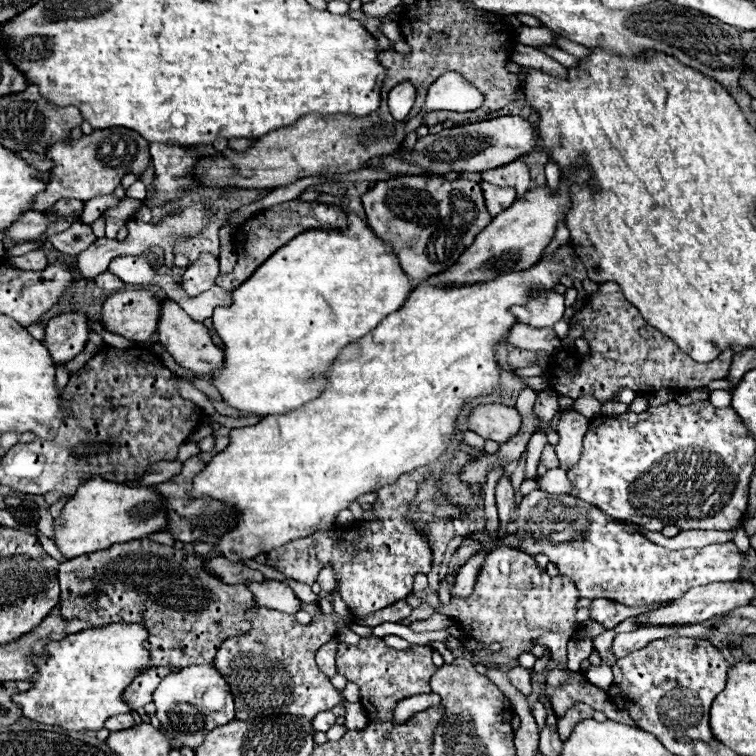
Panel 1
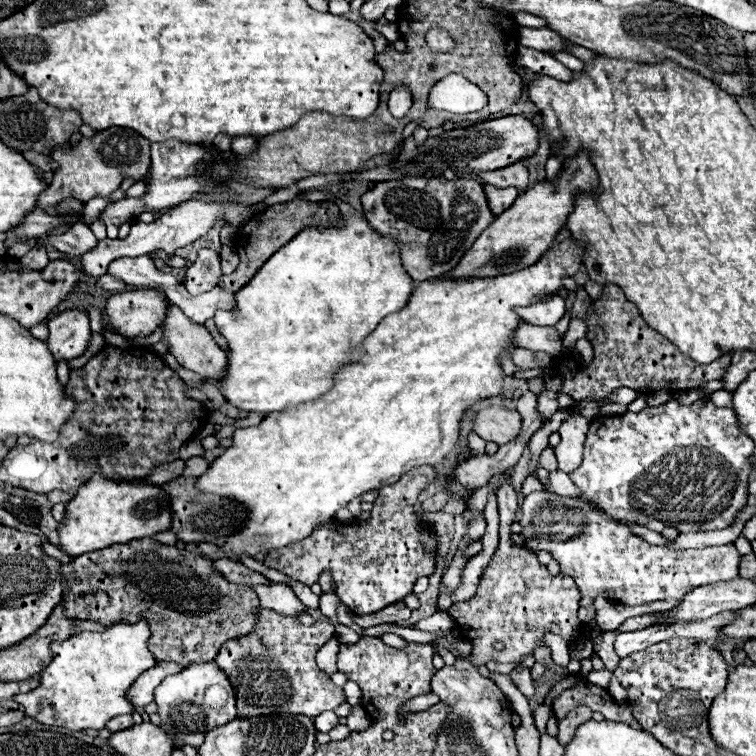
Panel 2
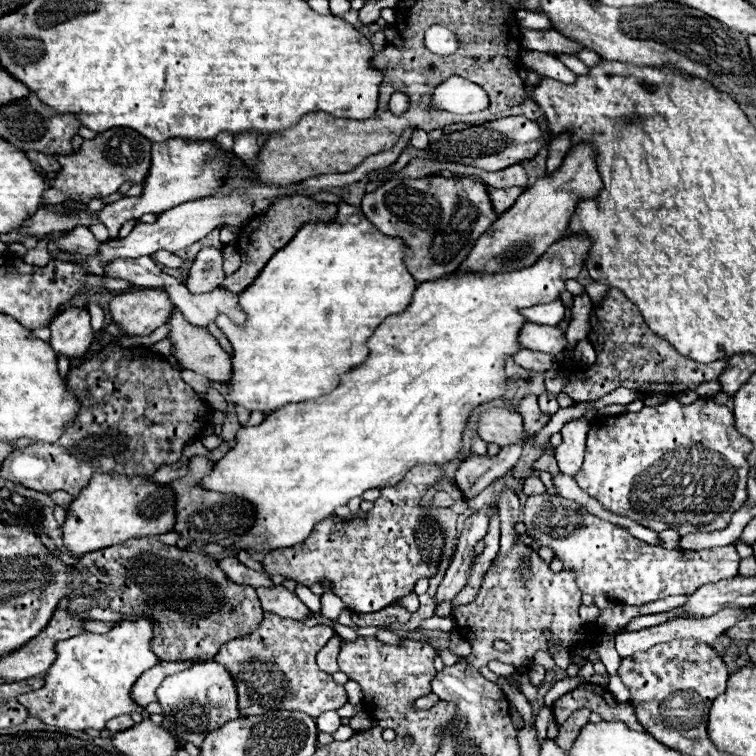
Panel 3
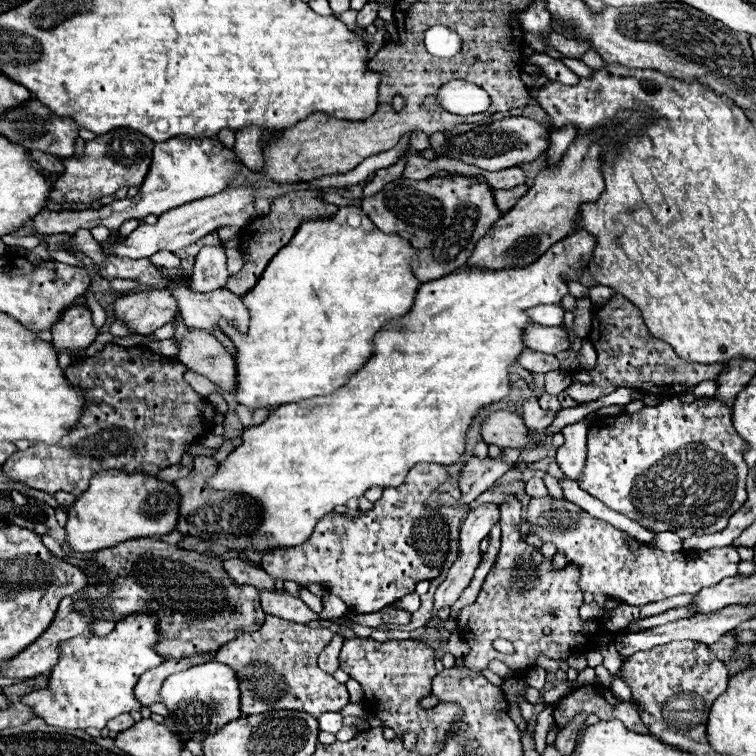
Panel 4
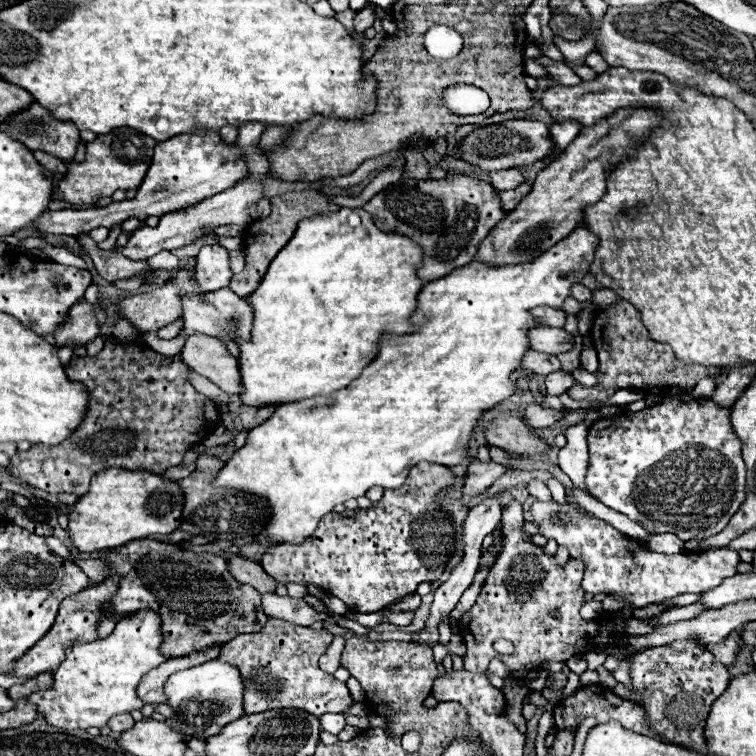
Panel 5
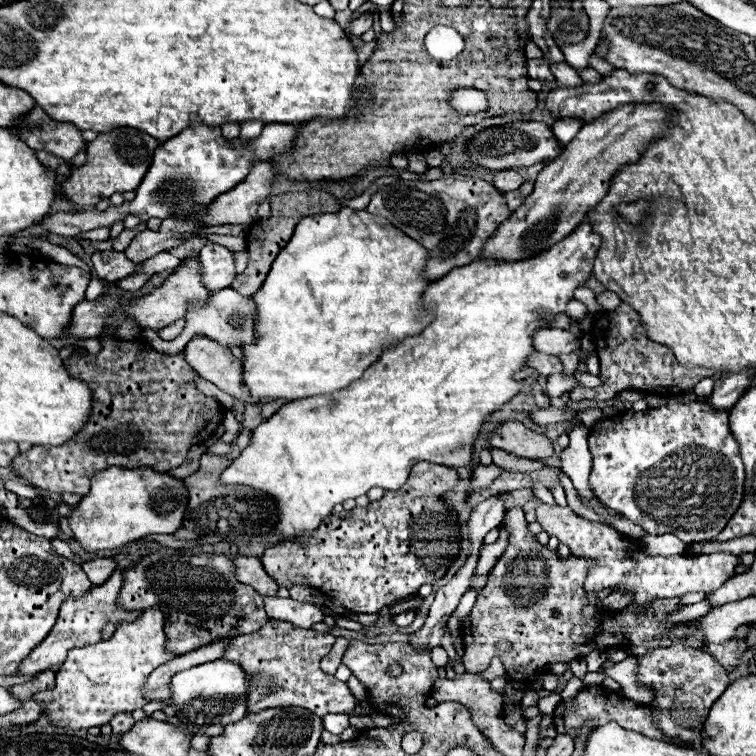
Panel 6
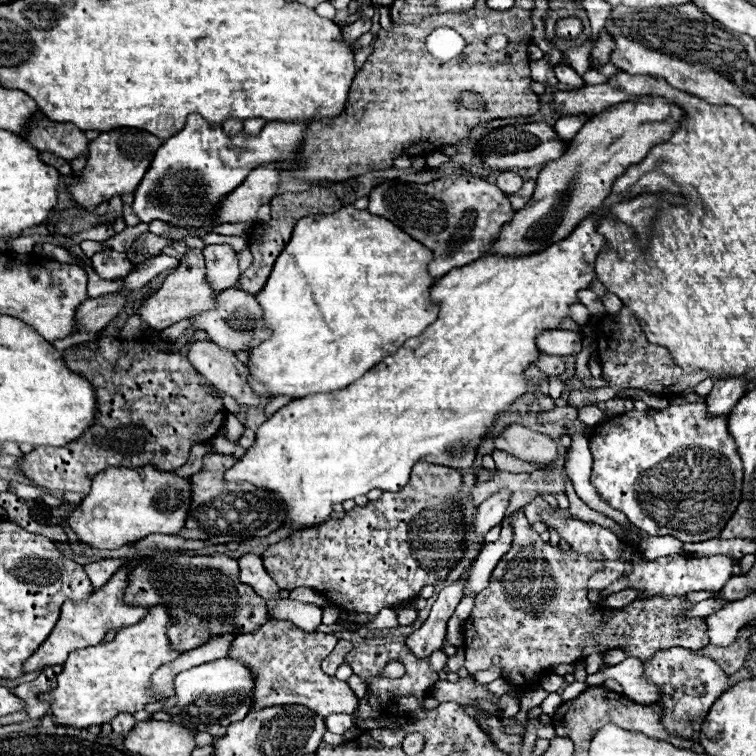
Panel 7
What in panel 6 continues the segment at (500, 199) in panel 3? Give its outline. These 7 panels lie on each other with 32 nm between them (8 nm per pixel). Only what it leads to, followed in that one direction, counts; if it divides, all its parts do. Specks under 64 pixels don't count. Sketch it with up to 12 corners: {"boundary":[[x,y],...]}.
{"boundary":[[524,182],[516,192],[504,194],[506,204],[516,210],[534,188],[534,182]]}

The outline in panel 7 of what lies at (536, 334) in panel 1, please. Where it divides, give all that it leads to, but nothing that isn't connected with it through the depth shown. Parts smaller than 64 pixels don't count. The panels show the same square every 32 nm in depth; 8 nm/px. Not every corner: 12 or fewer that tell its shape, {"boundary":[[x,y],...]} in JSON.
{"boundary":[[552,330],[538,336],[538,348],[550,356],[582,350],[580,334]]}

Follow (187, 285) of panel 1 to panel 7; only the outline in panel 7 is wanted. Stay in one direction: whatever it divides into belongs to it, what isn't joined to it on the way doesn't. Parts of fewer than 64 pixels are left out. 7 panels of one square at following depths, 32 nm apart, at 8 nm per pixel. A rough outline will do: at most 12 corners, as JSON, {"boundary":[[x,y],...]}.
{"boundary":[[228,244],[204,248],[214,288],[234,288],[240,278],[238,252]]}

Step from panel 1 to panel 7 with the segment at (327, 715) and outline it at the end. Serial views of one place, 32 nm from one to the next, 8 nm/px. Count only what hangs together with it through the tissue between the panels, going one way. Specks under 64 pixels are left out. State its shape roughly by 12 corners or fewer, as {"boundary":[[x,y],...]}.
{"boundary":[[330,714],[326,728],[344,734],[354,726],[352,714]]}

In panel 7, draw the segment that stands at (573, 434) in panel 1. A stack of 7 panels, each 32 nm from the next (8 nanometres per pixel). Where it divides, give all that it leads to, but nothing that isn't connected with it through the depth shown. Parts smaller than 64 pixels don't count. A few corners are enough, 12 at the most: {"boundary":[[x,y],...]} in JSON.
{"boundary":[[582,432],[572,436],[564,468],[588,508],[630,522],[590,484],[592,454]]}

